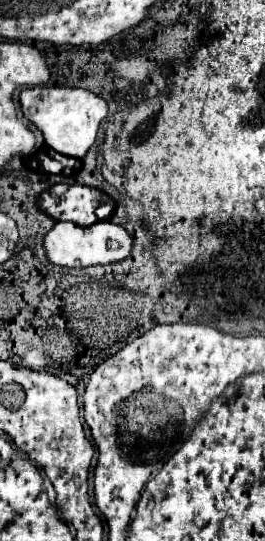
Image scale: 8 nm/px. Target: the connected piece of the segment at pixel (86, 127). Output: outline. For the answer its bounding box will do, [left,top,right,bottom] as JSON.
[19,87,109,159]

